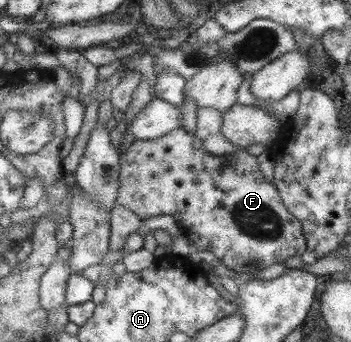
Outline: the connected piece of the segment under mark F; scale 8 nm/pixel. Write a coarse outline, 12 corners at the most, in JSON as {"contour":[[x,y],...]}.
{"contour":[[182,127],[121,155],[119,205],[237,274],[305,254],[257,156]]}

